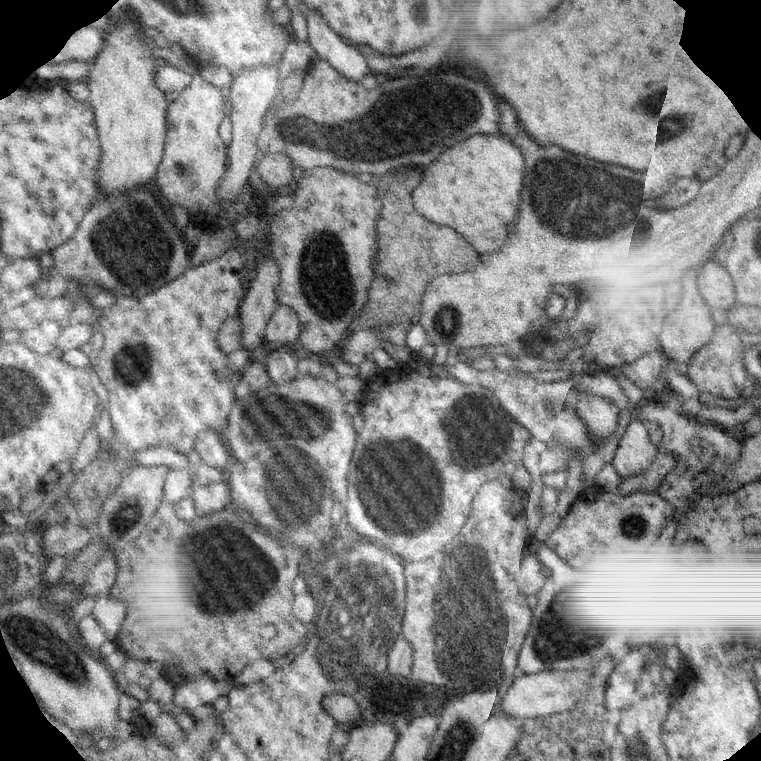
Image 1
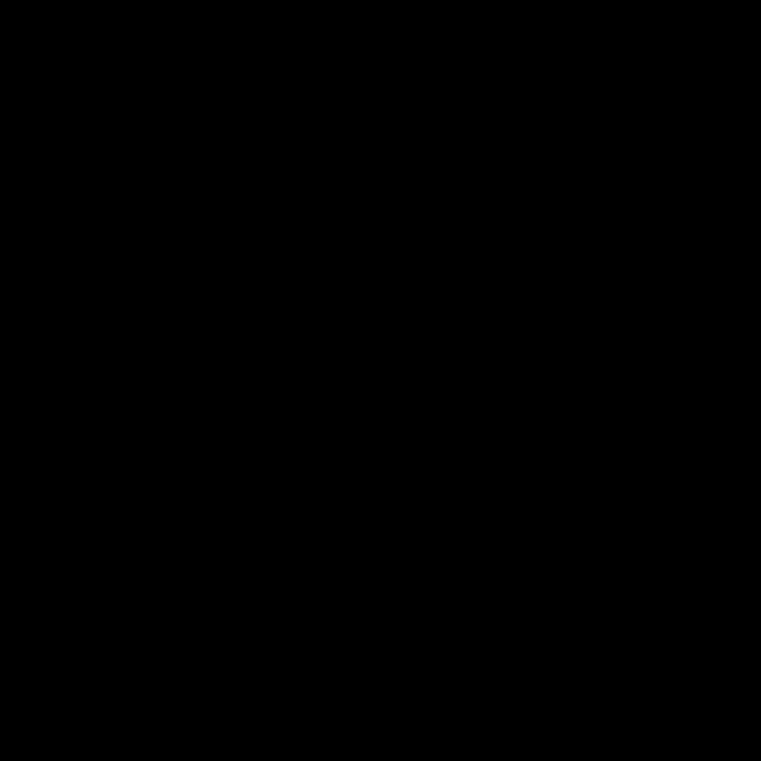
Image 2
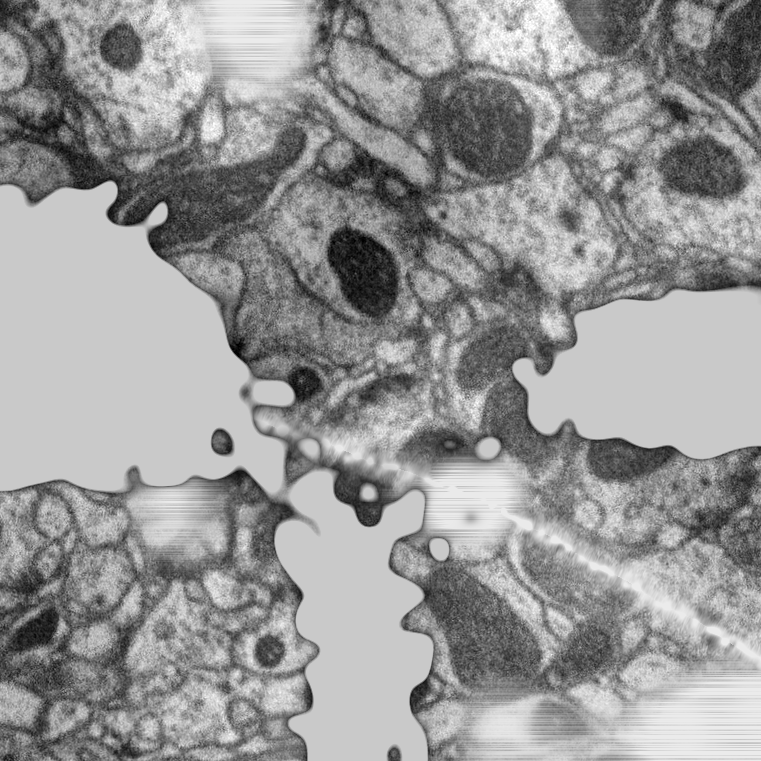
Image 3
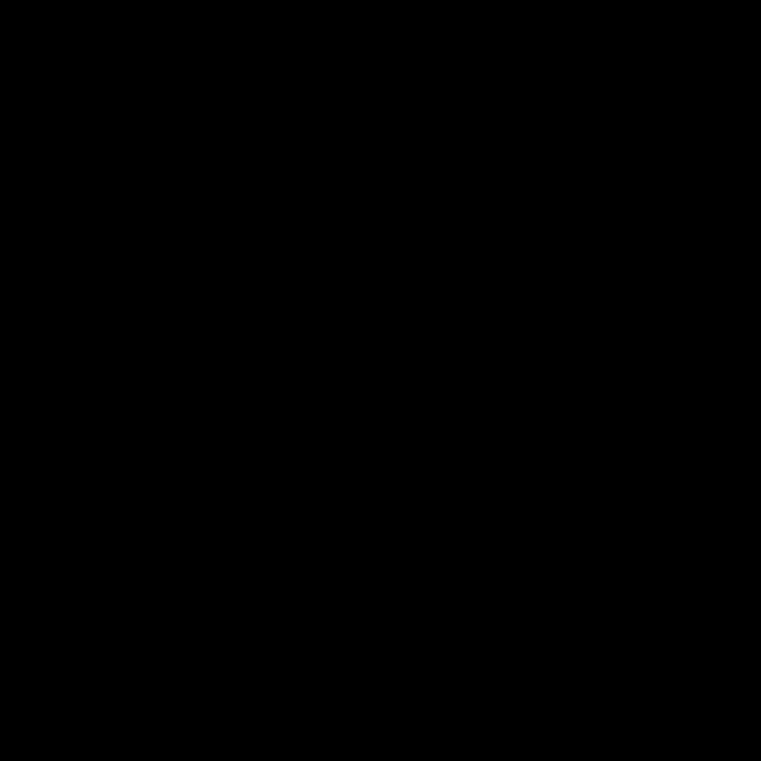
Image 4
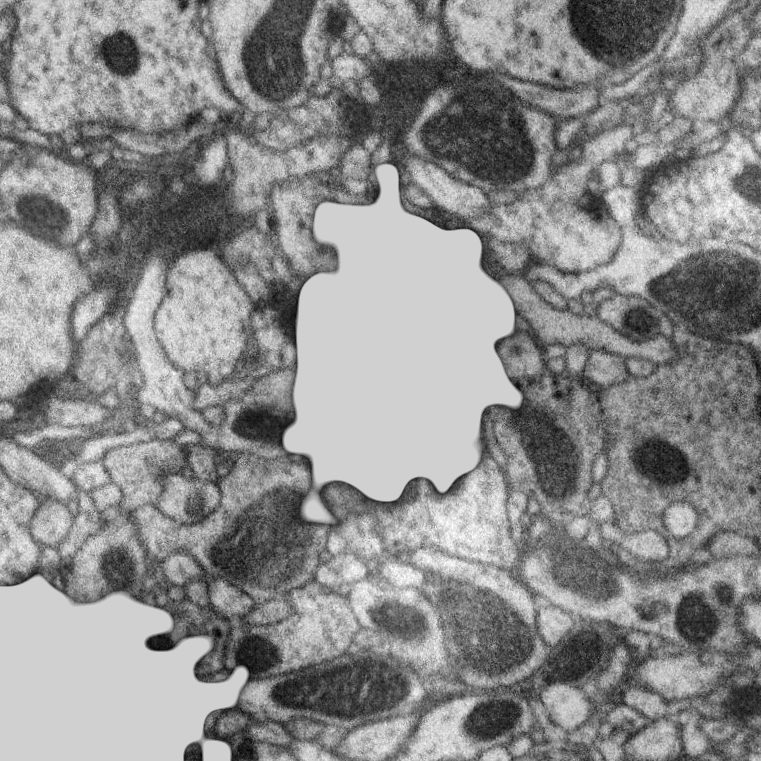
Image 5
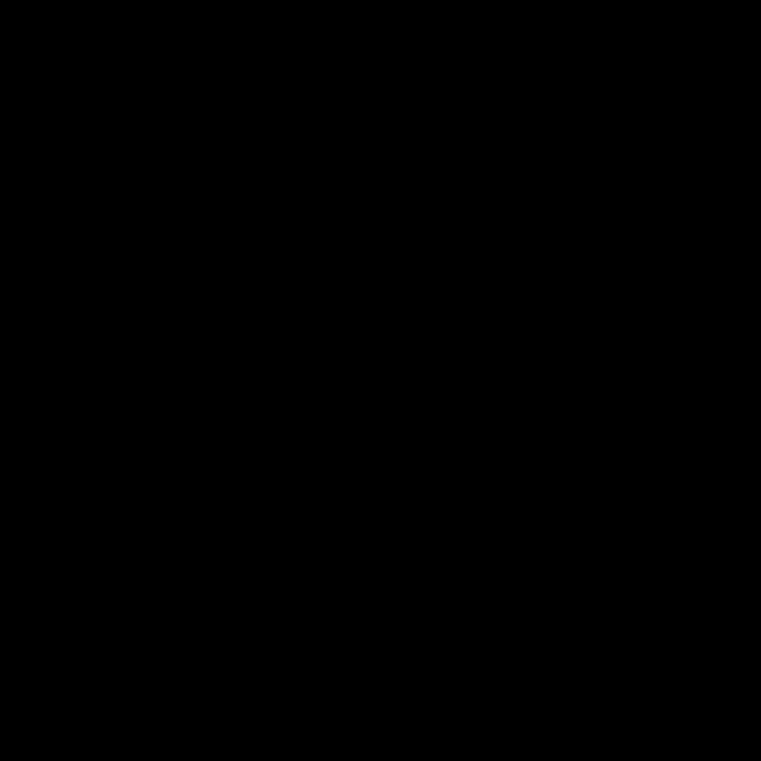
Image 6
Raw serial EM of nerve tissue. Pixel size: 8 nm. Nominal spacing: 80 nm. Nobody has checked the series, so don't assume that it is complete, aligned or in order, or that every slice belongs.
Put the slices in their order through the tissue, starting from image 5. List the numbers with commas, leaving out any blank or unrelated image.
5, 3, 1

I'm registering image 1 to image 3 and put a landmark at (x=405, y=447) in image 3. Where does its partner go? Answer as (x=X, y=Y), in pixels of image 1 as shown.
(x=401, y=438)

